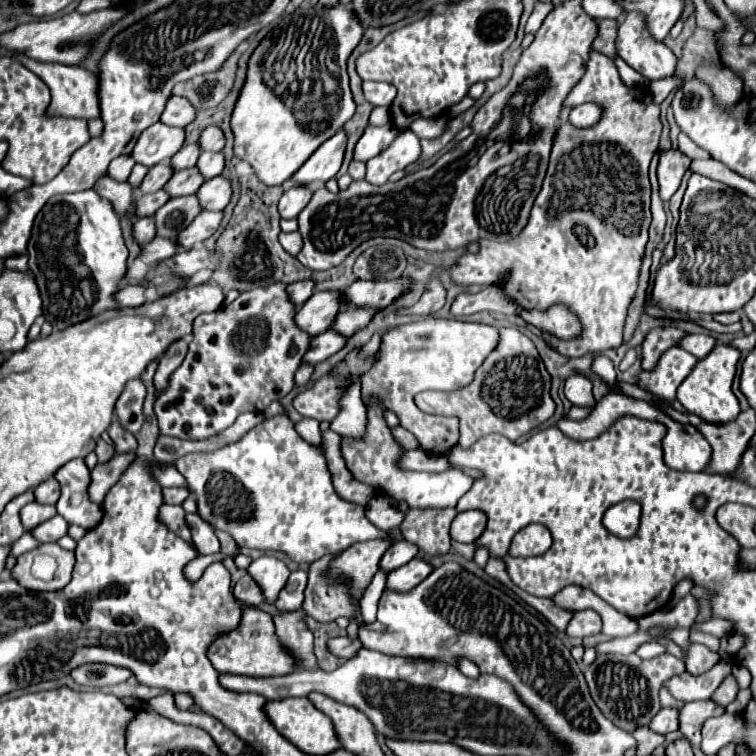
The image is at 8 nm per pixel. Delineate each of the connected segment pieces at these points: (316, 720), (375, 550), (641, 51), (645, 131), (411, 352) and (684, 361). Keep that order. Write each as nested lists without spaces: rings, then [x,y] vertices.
[[[307,697],[269,701],[265,705],[265,711],[267,711],[269,719],[273,721],[273,725],[277,727],[277,731],[307,755],[329,755],[329,753],[341,749],[341,743],[337,739],[331,719],[327,715],[323,715],[319,709],[315,709]]]
[[[391,537],[385,541],[365,541],[365,543],[355,543],[349,549],[345,549],[331,565],[331,573],[335,577],[343,575],[349,579],[353,595],[361,597],[367,585],[371,583],[371,577],[379,569],[379,561],[385,553],[385,549],[393,543]]]
[[[627,13],[619,21],[617,55],[649,81],[669,77],[675,71],[673,51],[649,33],[641,13]]]
[[[591,51],[587,73],[573,87],[573,91],[564,101],[564,107],[572,108],[576,104],[587,103],[587,101],[595,101],[603,107],[603,119],[589,129],[577,129],[577,127],[557,129],[543,189],[535,199],[525,229],[517,237],[505,243],[481,239],[479,241],[481,249],[477,253],[465,251],[457,259],[457,263],[449,267],[449,275],[453,283],[461,287],[501,283],[503,293],[523,309],[543,311],[555,303],[565,303],[567,307],[571,307],[571,311],[575,311],[583,323],[583,333],[579,339],[563,341],[549,333],[541,332],[544,340],[565,357],[583,357],[585,353],[601,353],[619,347],[623,343],[623,325],[627,317],[627,307],[637,291],[639,271],[645,257],[645,245],[649,239],[647,231],[651,225],[651,211],[649,211],[651,185],[649,185],[647,169],[651,157],[659,147],[659,135],[661,135],[659,107],[653,103],[649,89],[627,87],[621,81],[615,63],[597,51]]]
[[[427,317],[423,321],[415,321],[415,323],[405,323],[405,325],[393,327],[393,329],[385,331],[381,335],[377,361],[361,377],[363,395],[369,397],[369,393],[371,393],[371,397],[381,399],[383,405],[399,417],[401,427],[405,427],[407,431],[411,431],[419,439],[421,449],[425,449],[425,451],[431,449],[433,453],[447,453],[453,445],[457,445],[457,439],[459,439],[459,421],[457,421],[457,417],[427,415],[415,405],[413,397],[417,393],[429,391],[429,389],[453,391],[453,389],[461,389],[461,387],[469,385],[473,381],[473,375],[475,375],[477,367],[487,359],[487,355],[497,347],[497,343],[499,343],[499,333],[497,333],[495,327],[481,325],[481,323],[465,323],[465,321],[457,321],[457,319]]]
[[[673,347],[661,355],[653,371],[641,371],[637,385],[657,395],[661,399],[661,405],[669,405],[669,401],[675,399],[677,387],[683,383],[683,379],[695,367],[695,363],[697,357],[693,357],[681,347]]]

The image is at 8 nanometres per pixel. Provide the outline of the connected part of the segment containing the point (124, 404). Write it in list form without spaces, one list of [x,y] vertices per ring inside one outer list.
[[[133,379],[125,385],[125,391],[121,393],[117,405],[115,405],[115,415],[119,417],[121,425],[131,431],[137,433],[143,425],[143,401],[145,401],[147,389],[145,383],[141,379]]]

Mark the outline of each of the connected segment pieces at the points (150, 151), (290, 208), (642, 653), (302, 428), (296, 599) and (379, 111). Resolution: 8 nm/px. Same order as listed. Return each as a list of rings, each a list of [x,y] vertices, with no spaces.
[[[155,123],[135,143],[135,163],[153,167],[161,161],[169,161],[185,143],[185,129]]]
[[[291,185],[283,193],[283,197],[279,201],[279,213],[281,213],[281,217],[283,219],[297,217],[307,207],[311,197],[313,197],[311,185]]]
[[[657,641],[644,643],[636,651],[635,654],[642,659],[650,659],[659,656],[665,652],[665,648]]]
[[[301,419],[295,425],[297,433],[311,445],[321,445],[321,431],[319,431],[319,421],[315,419]]]
[[[303,569],[293,571],[273,605],[279,611],[297,611],[297,609],[301,609],[305,585],[307,585],[307,571],[303,571]]]
[[[375,107],[371,117],[369,117],[369,125],[385,125],[389,123],[389,109],[387,107]]]

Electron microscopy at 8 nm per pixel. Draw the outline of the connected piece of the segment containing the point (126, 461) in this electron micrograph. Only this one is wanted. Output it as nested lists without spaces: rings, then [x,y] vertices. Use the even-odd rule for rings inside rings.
[[[115,453],[107,463],[99,463],[91,471],[91,485],[89,495],[95,503],[103,503],[107,491],[119,481],[121,473],[133,463],[135,453]]]

